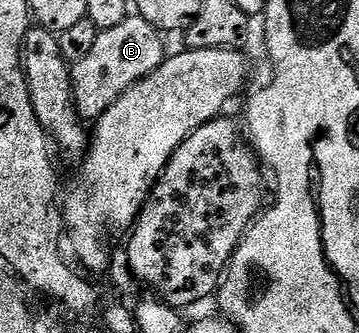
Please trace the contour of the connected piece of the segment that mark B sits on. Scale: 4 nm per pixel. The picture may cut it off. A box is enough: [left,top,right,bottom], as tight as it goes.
[72,16,165,120]

